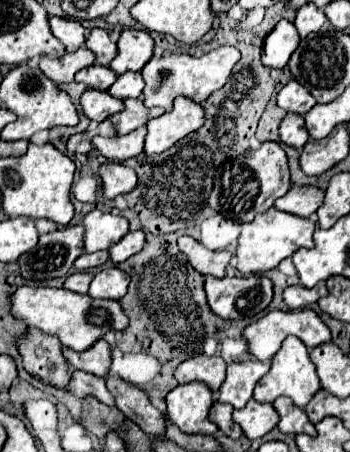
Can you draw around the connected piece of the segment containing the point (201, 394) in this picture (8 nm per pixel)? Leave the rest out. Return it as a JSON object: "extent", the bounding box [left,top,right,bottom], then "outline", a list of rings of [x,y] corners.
{"extent":[167,382,217,434],"outline":[[[189,382],[173,388],[167,394],[169,418],[187,434],[215,434],[217,426],[209,422],[207,414],[213,406],[211,390],[207,384]]]}

